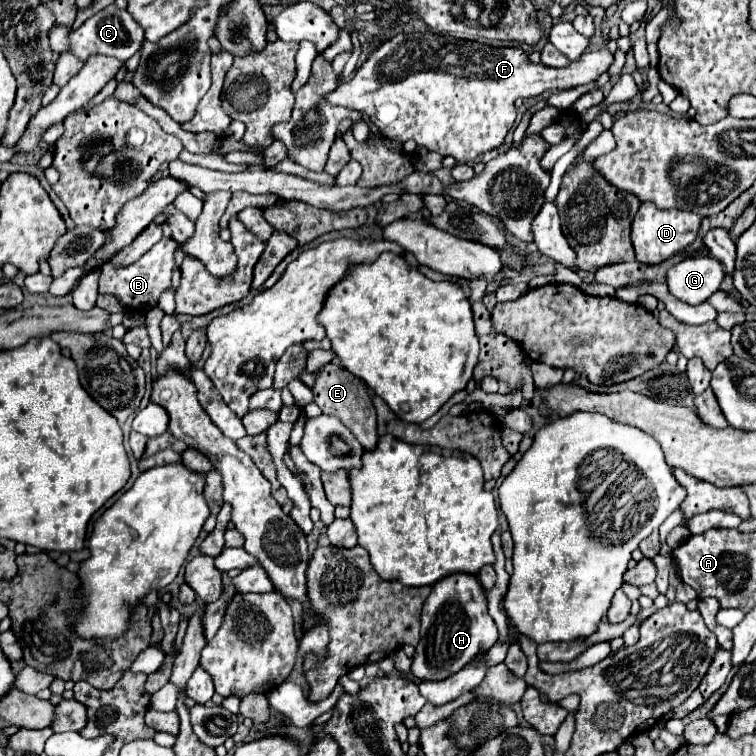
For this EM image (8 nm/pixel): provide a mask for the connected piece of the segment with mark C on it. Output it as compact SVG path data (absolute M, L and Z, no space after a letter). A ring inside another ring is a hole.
M116 4L106 6L104 10L88 18L78 30L70 32L72 52L80 60L86 60L90 54L104 54L126 62L130 56L134 56L140 50L142 42L144 42L144 30L136 24L136 20L128 14L128 10L120 10Z

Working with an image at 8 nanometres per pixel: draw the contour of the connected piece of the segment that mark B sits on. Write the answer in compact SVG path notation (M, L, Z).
M164 236L158 244L154 244L140 260L136 260L134 264L128 266L114 266L104 264L102 272L100 272L100 286L98 286L98 294L110 294L116 296L116 300L128 308L130 312L146 312L148 308L144 306L158 306L158 298L162 292L166 292L170 288L170 278L172 272L176 268L174 264L174 252L178 250L178 242L172 236Z

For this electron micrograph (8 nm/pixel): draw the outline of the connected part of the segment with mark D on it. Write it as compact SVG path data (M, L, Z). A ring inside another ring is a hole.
M642 202L638 214L632 222L632 244L636 250L636 260L642 264L658 264L678 254L682 248L692 244L698 236L700 216L684 210L660 210L652 202Z

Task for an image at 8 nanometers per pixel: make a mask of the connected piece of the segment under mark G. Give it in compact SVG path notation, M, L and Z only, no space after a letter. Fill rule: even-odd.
M686 258L672 266L666 276L670 294L686 304L706 302L722 284L724 266L716 258Z

